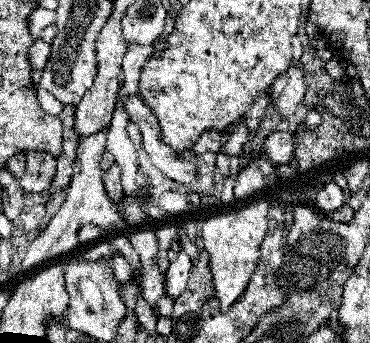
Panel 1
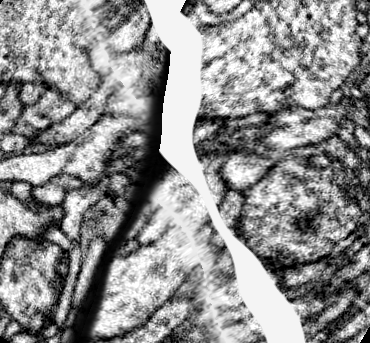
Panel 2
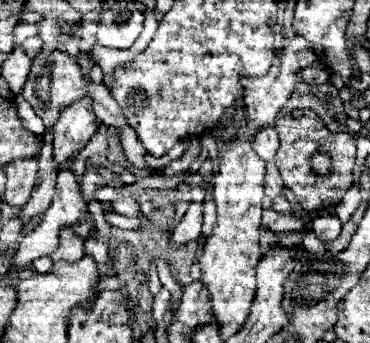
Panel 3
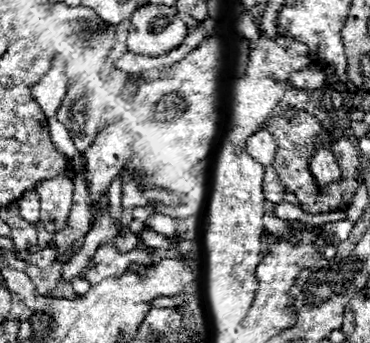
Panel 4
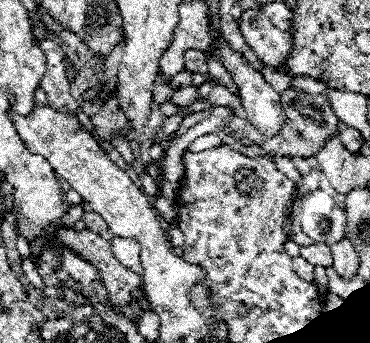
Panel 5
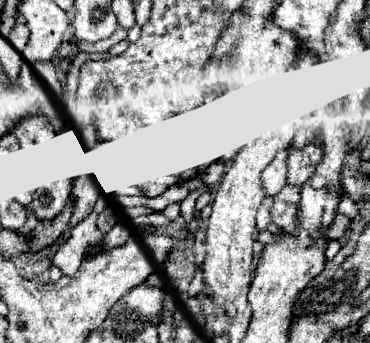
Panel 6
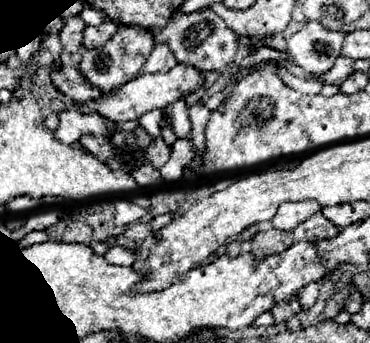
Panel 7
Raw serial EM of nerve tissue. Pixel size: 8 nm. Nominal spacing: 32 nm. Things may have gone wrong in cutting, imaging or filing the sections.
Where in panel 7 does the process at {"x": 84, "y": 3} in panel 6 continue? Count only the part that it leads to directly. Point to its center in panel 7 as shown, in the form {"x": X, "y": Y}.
{"x": 313, "y": 49}

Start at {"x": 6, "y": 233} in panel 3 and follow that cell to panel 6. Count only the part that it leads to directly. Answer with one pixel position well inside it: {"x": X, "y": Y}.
{"x": 12, "y": 243}

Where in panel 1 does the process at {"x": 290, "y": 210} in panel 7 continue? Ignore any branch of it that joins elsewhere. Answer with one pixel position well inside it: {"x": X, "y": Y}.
{"x": 280, "y": 148}

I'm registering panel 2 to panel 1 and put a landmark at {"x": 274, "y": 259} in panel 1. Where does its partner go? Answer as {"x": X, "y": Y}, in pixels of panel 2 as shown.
{"x": 159, "y": 331}

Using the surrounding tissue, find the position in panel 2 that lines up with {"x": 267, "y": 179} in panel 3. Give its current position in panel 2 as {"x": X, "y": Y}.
{"x": 225, "y": 207}

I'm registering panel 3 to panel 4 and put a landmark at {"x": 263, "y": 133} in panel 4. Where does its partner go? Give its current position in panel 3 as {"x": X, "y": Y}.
{"x": 272, "y": 129}

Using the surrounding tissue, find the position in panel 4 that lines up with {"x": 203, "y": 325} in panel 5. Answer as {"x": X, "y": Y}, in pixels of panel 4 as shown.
{"x": 251, "y": 41}

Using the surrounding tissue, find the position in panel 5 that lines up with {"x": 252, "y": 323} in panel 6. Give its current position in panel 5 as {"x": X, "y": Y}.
{"x": 21, "y": 145}

